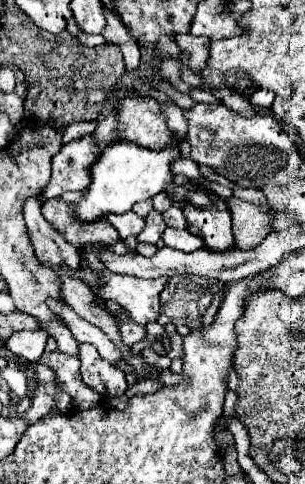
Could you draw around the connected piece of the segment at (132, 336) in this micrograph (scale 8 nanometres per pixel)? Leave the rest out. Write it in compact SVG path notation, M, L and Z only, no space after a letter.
M121 323L121 337L125 345L135 345L145 337L145 327L141 327L139 323Z

